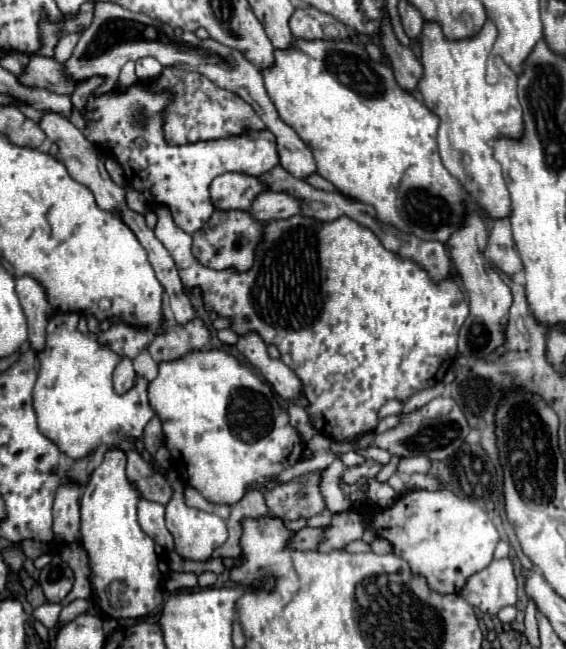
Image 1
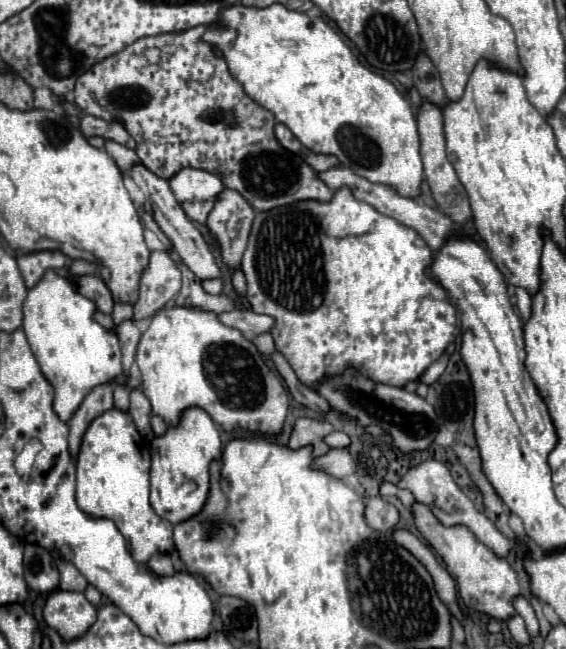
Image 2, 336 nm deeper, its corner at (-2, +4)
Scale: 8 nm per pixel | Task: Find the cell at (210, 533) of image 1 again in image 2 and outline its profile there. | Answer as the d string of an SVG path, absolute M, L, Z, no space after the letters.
M188 408L182 412L180 424L174 428L168 428L164 436L154 438L150 444L150 456L152 456L152 468L150 468L150 504L158 516L172 524L180 524L182 520L190 520L190 516L196 516L202 510L202 504L206 504L206 496L210 494L210 464L214 460L222 458L222 440L218 434L216 424L212 418L200 410L200 408Z

